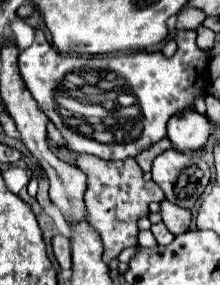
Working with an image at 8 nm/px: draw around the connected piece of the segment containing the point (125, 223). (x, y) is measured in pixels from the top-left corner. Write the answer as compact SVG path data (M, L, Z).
M76 153L76 167L88 175L88 189L86 189L88 223L102 237L104 263L108 265L112 259L120 255L122 249L138 245L138 219L148 217L148 205L152 201L162 201L164 193L154 181L142 179L142 169L138 167L134 157L126 161L104 161L96 155Z

